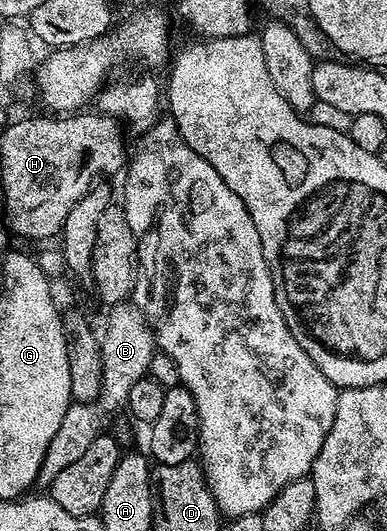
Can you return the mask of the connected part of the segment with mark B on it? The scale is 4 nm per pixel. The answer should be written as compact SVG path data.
M126 300L112 307L108 311L109 319L105 322L105 334L100 335L101 355L103 356L103 384L101 394L92 402L74 401L67 408L67 416L63 416L63 424L59 424L59 432L51 439L49 451L41 465L41 471L36 480L36 485L47 488L70 464L75 464L83 452L103 432L101 426L105 418L112 416L116 410L126 409L129 397L131 396L131 384L135 380L146 377L151 364L151 356L155 353L153 331L145 322L145 317L139 312L139 308L133 305L132 301Z

